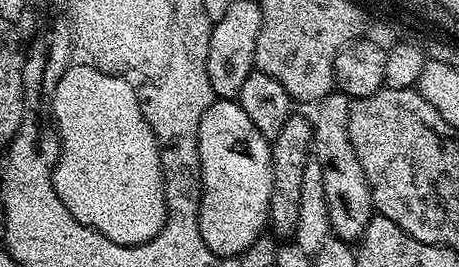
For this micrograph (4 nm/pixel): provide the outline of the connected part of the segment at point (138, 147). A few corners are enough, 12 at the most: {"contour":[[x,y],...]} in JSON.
{"contour":[[68,65],[51,91],[54,190],[122,246],[167,220],[126,77]]}

